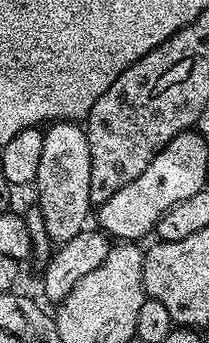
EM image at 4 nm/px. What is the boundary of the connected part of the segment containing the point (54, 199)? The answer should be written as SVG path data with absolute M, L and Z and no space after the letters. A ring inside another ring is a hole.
M70 120L52 123L43 134L41 163L33 185L34 191L39 191L37 206L45 217L45 234L49 234L52 245L69 242L69 238L77 238L77 234L88 227L87 215L93 212L89 198L90 169L89 142L84 125Z

